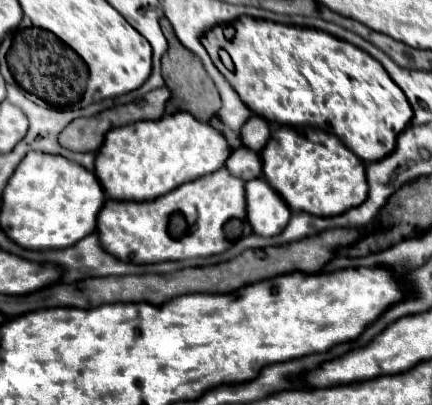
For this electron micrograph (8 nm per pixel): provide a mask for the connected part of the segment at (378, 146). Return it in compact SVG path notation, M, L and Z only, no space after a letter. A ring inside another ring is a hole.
M239 17L231 23L219 23L213 29L209 29L203 35L201 43L207 49L219 73L229 81L229 85L239 93L243 103L257 117L263 117L269 123L291 127L315 127L333 133L343 141L347 149L351 149L365 163L381 161L383 157L387 157L387 153L391 153L391 149L395 147L395 137L411 123L413 109L403 91L387 75L383 65L359 47L325 31L283 25L253 17ZM221 49L225 49L231 55L235 63L235 73L231 73L223 65L219 57Z

